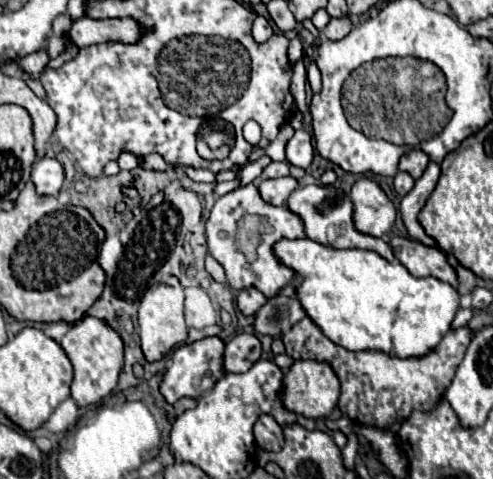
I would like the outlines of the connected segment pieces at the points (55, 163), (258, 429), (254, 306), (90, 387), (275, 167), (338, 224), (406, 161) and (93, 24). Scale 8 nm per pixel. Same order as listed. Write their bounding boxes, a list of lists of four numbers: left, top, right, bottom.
[[32,159,64,195],[254,415,284,451],[236,287,266,315],[60,315,124,407],[260,161,288,179],[288,185,396,263],[400,149,430,179],[68,17,144,47]]

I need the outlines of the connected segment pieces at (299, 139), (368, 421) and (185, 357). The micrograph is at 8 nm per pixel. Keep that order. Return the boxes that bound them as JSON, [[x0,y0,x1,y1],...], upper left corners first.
[[286,129,314,169],[282,317,474,429],[160,337,224,403]]

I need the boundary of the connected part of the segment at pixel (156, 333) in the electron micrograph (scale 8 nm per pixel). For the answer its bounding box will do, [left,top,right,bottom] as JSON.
[138,277,188,361]

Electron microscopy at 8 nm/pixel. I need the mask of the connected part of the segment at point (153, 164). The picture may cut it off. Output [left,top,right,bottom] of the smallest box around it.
[138,155,168,171]

